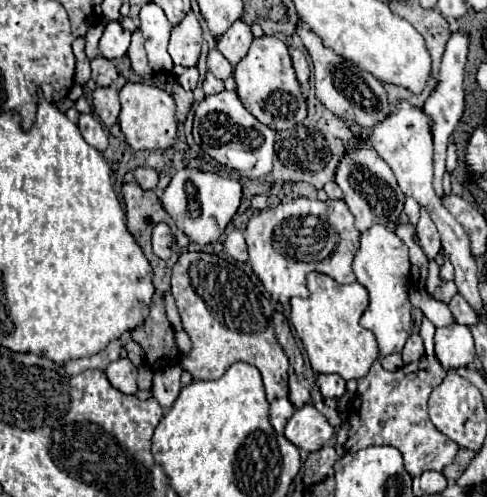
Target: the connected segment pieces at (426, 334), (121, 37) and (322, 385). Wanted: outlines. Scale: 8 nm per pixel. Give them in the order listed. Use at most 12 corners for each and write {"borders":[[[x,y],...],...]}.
{"borders":[[[423,316],[419,334],[425,340],[425,352],[433,354],[433,326]],[[109,22],[99,52],[119,60],[129,48],[131,32],[119,22]],[[319,374],[317,386],[325,398],[339,400],[345,380],[339,374]]]}

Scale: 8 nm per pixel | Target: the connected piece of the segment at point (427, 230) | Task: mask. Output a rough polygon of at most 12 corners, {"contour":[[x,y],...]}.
{"contour":[[425,208],[417,222],[417,244],[427,260],[441,252],[439,232]]}

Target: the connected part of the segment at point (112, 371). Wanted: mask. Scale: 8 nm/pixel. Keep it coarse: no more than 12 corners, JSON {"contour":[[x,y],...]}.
{"contour":[[129,358],[105,368],[117,390],[137,392],[137,368]]}

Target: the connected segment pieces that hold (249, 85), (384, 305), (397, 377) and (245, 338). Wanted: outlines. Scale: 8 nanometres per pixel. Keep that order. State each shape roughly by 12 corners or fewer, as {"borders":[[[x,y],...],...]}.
{"borders":[[[255,38],[233,76],[271,130],[307,116],[287,46]],[[395,232],[361,234],[353,262],[369,292],[361,326],[381,358],[411,332],[411,262]],[[377,360],[357,380],[345,450],[395,446],[405,470],[441,472],[459,444],[427,414],[445,378]],[[183,252],[171,292],[195,380],[259,368],[285,398],[289,360],[243,266]]]}

